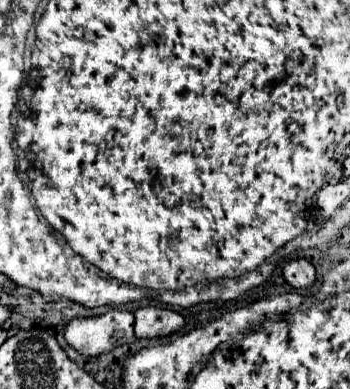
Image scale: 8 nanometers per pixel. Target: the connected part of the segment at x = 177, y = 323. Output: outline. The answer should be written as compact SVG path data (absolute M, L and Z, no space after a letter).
M141 307L135 311L135 335L137 339L155 339L177 333L185 327L183 315L171 309L159 307Z

